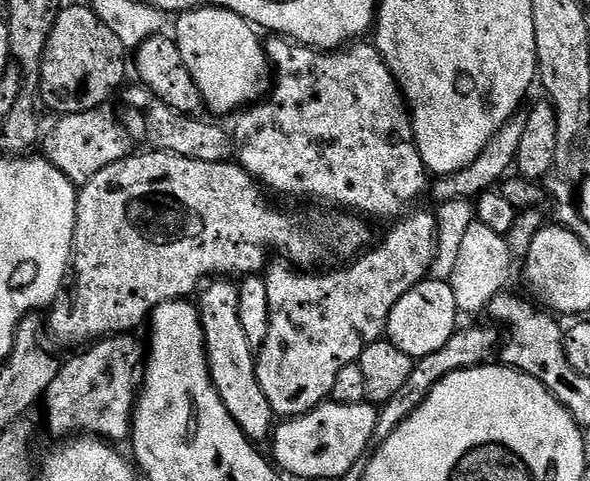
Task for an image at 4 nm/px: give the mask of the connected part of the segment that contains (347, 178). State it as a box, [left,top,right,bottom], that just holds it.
[232,37,428,219]

